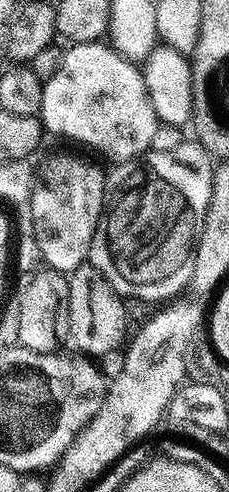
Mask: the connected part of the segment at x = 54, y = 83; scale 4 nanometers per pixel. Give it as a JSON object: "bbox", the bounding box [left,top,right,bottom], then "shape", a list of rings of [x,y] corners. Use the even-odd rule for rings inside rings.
{"bbox":[40,42,160,162],"shape":[[[95,42],[78,44],[71,43],[62,54],[62,61],[56,70],[56,74],[52,74],[52,78],[45,80],[42,86],[42,111],[40,119],[42,127],[47,133],[55,132],[58,136],[67,136],[70,140],[75,140],[78,144],[83,144],[86,148],[91,148],[94,152],[99,152],[102,156],[107,156],[108,159],[114,160],[110,162],[121,162],[124,160],[135,160],[136,157],[141,156],[143,152],[151,151],[154,140],[154,135],[157,134],[158,128],[160,129],[160,121],[156,110],[152,110],[152,102],[148,98],[148,90],[144,86],[144,78],[142,77],[142,69],[133,60],[125,60],[119,52],[114,51],[106,42]]]}

